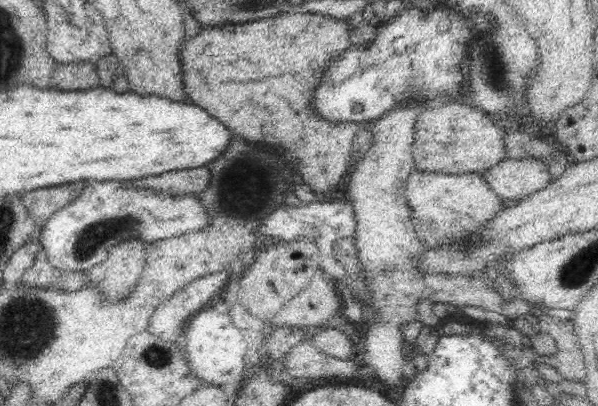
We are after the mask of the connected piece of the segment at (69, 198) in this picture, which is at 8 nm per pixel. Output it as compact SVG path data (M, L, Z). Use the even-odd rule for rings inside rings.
M79 181L65 184L65 186L35 190L35 192L23 194L21 204L25 206L25 210L33 219L34 224L42 228L49 222L53 212L65 208L65 205L71 204L80 195L81 187L83 187L83 182Z

